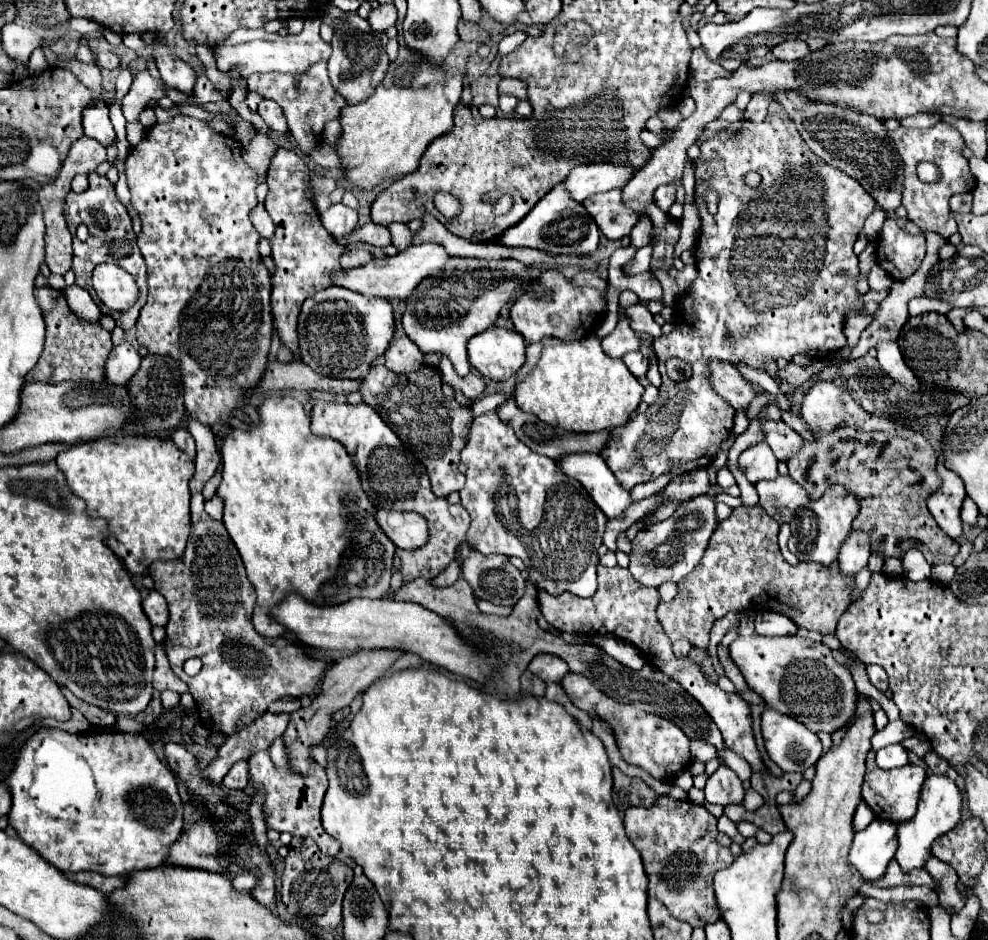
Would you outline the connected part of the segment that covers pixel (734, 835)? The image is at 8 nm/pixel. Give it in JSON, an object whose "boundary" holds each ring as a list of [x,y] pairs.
{"boundary":[[[725,814],[719,818],[719,832],[723,832],[723,834],[727,834],[733,842],[737,842],[737,844],[743,844],[745,842],[745,836],[737,830],[737,822],[733,822],[733,820],[729,820]]]}

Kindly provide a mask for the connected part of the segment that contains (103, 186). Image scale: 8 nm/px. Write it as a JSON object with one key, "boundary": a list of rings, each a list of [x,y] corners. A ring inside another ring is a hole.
{"boundary":[[[89,174],[89,188],[83,192],[83,194],[75,194],[75,192],[69,192],[67,200],[65,200],[65,218],[67,218],[67,226],[73,234],[73,272],[77,276],[75,284],[83,286],[85,290],[89,290],[91,298],[95,300],[95,304],[99,306],[101,302],[97,300],[95,296],[95,290],[91,286],[91,272],[97,264],[103,264],[103,262],[113,262],[117,266],[121,266],[123,270],[127,270],[129,274],[135,274],[135,282],[139,286],[139,298],[137,302],[127,310],[127,312],[105,312],[107,316],[111,316],[119,328],[123,330],[131,330],[139,318],[139,310],[143,308],[145,304],[145,298],[147,298],[147,280],[145,280],[145,262],[143,262],[143,256],[139,254],[139,248],[137,248],[137,236],[131,228],[131,218],[129,218],[129,212],[127,208],[117,200],[115,196],[115,188],[113,184],[105,178],[105,176],[99,176],[99,174]],[[79,224],[85,224],[89,228],[89,238],[85,242],[79,242],[75,238],[75,230]]]}

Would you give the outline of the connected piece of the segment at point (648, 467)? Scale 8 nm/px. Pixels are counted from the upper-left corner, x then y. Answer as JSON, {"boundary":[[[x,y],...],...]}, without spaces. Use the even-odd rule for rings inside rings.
{"boundary":[[[737,120],[733,122],[729,128],[725,130],[719,130],[713,138],[701,142],[701,156],[693,162],[693,168],[695,168],[695,204],[699,208],[699,218],[701,218],[701,228],[699,228],[699,234],[697,234],[697,242],[695,242],[695,266],[697,266],[697,280],[693,282],[691,290],[685,292],[673,306],[673,324],[675,329],[667,334],[667,336],[659,336],[653,340],[653,350],[655,350],[655,356],[657,356],[657,362],[659,362],[659,372],[663,376],[663,384],[659,388],[659,398],[647,408],[645,412],[645,418],[631,418],[627,424],[619,426],[619,428],[613,428],[611,430],[611,442],[607,442],[605,446],[605,452],[601,452],[603,460],[607,462],[607,466],[611,468],[611,472],[615,474],[615,478],[619,480],[619,484],[625,488],[625,490],[631,490],[633,486],[641,484],[641,482],[649,482],[649,480],[655,480],[659,478],[661,474],[669,474],[671,476],[679,476],[683,472],[689,472],[689,470],[695,470],[695,468],[705,468],[707,464],[713,462],[719,446],[723,440],[729,438],[731,434],[731,428],[733,428],[733,416],[735,416],[735,408],[731,408],[731,404],[727,400],[721,400],[721,396],[717,396],[717,392],[713,392],[711,384],[709,384],[709,364],[713,360],[721,360],[721,362],[727,362],[727,364],[733,364],[733,366],[739,366],[739,364],[747,364],[751,368],[757,368],[757,370],[769,370],[769,364],[775,362],[777,358],[793,358],[795,354],[813,354],[813,356],[829,356],[829,354],[835,354],[839,350],[843,350],[847,346],[847,338],[843,334],[843,328],[845,328],[845,318],[849,312],[861,312],[863,306],[861,306],[861,294],[857,292],[857,282],[859,282],[859,266],[857,266],[857,256],[853,254],[853,244],[863,228],[863,222],[865,218],[875,210],[875,200],[857,184],[857,180],[853,180],[851,176],[847,176],[845,172],[825,164],[815,152],[809,150],[809,146],[801,140],[801,134],[797,132],[793,120],[781,120],[777,124],[769,124],[767,120],[757,124],[757,122],[749,122],[749,120]],[[747,172],[757,172],[761,176],[761,186],[757,188],[751,188],[745,184],[745,174]],[[713,186],[719,194],[719,210],[717,214],[709,214],[705,204],[703,204],[703,192]],[[669,358],[681,358],[685,362],[691,364],[693,368],[693,376],[691,380],[687,382],[681,382],[681,384],[675,384],[673,380],[669,380],[669,376],[665,374],[665,360]]]}

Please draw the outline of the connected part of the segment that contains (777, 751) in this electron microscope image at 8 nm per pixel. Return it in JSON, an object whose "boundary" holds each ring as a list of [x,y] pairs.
{"boundary":[[[771,708],[763,710],[761,716],[761,732],[765,740],[765,750],[769,758],[783,770],[783,772],[805,772],[809,766],[813,766],[821,758],[821,742],[817,734],[809,732],[801,722],[779,714]]]}

